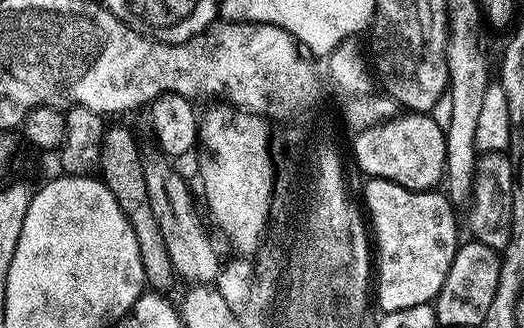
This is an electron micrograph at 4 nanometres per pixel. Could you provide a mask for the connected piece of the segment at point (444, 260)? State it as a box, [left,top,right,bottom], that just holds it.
[364,178,459,312]

